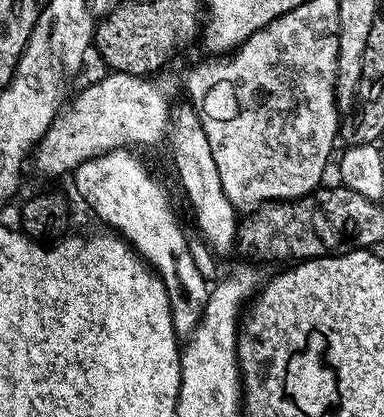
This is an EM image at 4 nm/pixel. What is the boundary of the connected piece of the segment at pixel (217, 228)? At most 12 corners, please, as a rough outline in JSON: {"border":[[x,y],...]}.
{"border":[[191,104],[171,110],[166,145],[199,236],[235,248],[238,211],[222,191]]}

